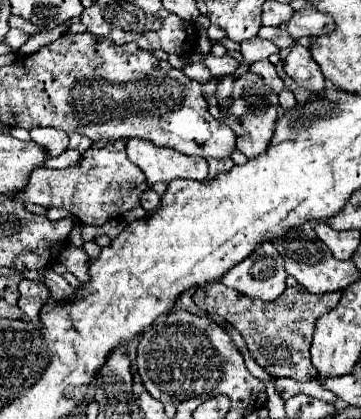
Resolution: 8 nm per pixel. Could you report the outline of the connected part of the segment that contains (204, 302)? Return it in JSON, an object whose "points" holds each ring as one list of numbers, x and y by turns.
{"points":[[212,281,208,285,202,285,194,291,192,299,194,303,206,311,216,313,224,317,232,327,236,327,252,357,264,371,268,371,272,377,290,377,296,381,312,381,314,379,314,365,310,361,310,345,312,345,312,333,314,333,314,321,334,309,340,301,342,293,326,293,326,295,312,295,300,285,286,287,282,297,274,301,260,301,252,299,248,295,238,293,236,289,230,289,222,285,220,281]]}

